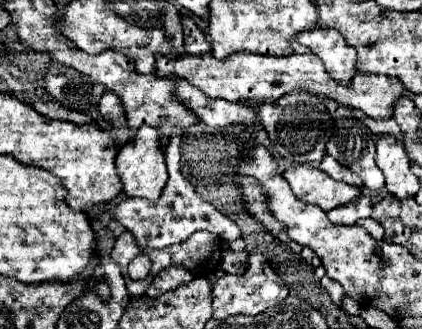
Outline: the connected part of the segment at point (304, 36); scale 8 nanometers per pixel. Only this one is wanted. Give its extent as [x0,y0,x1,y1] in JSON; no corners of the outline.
[296,28,356,84]

